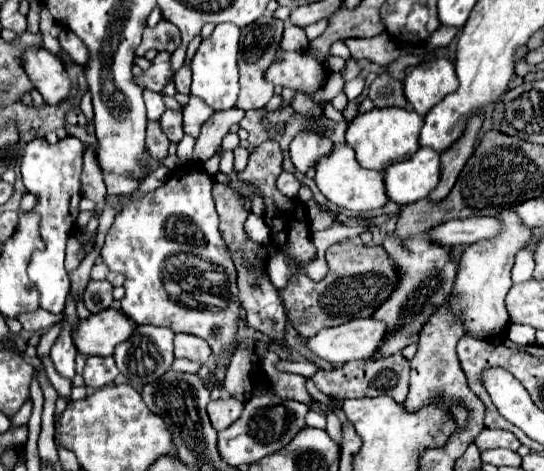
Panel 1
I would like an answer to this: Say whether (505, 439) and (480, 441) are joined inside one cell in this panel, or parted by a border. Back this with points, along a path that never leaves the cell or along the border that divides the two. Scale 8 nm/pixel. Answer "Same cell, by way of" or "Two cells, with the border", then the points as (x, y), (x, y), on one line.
Same cell, by way of (492, 437)

